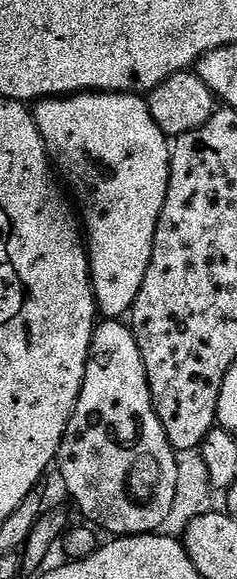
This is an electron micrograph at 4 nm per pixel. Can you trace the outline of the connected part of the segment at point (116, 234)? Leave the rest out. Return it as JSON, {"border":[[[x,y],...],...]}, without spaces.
{"border":[[[87,92],[55,96],[33,107],[34,123],[46,145],[57,173],[66,177],[73,201],[82,209],[80,222],[90,256],[90,282],[94,285],[94,300],[101,317],[122,320],[134,308],[136,296],[144,284],[156,236],[156,224],[168,196],[171,143],[168,135],[152,120],[145,97],[137,94],[107,94]]]}

